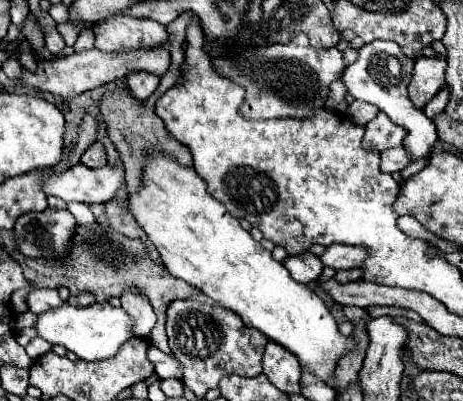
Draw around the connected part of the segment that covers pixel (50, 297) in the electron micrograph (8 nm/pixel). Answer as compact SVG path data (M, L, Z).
M33 290L27 296L27 304L29 304L31 312L43 314L53 308L61 308L63 300L59 298L59 294L55 290Z

